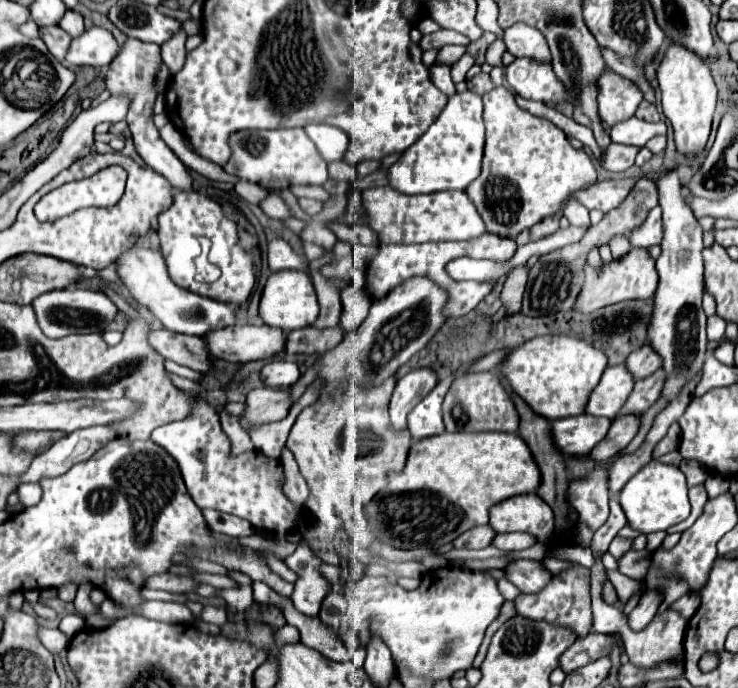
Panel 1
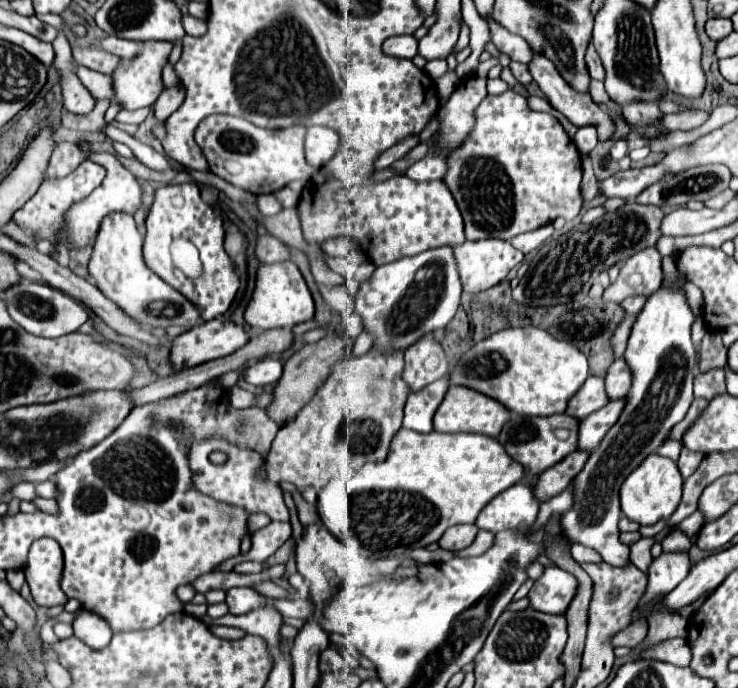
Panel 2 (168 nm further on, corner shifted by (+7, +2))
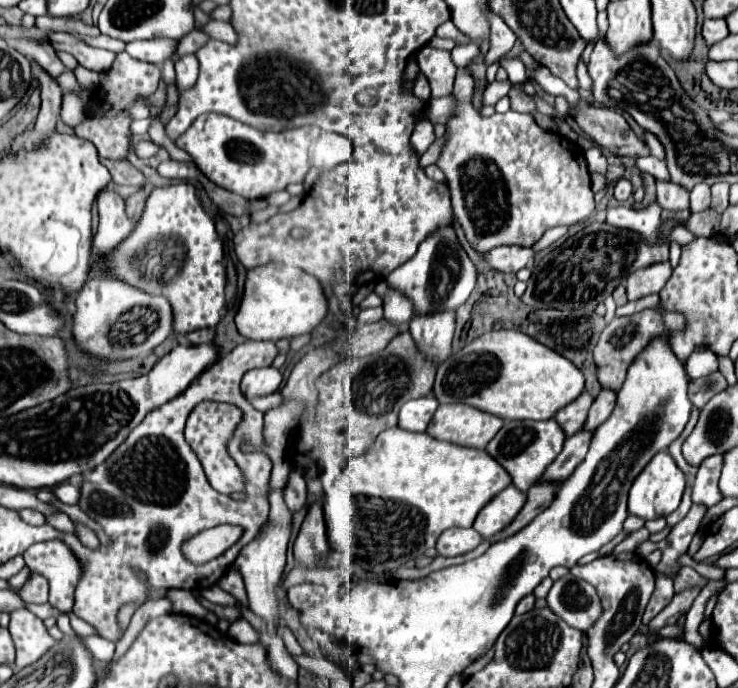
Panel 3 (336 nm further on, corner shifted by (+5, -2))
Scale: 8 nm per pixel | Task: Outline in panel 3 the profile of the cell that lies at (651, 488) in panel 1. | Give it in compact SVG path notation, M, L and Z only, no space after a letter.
M663 450L635 478L629 490L629 514L639 516L643 520L655 520L661 516L669 516L673 510L677 510L683 490L685 490L685 474L677 468L675 460Z

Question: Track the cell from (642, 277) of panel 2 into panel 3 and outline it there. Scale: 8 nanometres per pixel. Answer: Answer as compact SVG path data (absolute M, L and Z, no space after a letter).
M659 262L653 266L647 266L643 270L635 270L627 276L627 298L639 300L649 294L659 294L665 282L671 276L669 262Z

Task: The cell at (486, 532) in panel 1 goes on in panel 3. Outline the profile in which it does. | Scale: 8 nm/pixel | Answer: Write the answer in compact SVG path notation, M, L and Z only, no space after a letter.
M451 528L437 540L437 552L441 556L459 556L481 544L481 534L473 528Z

